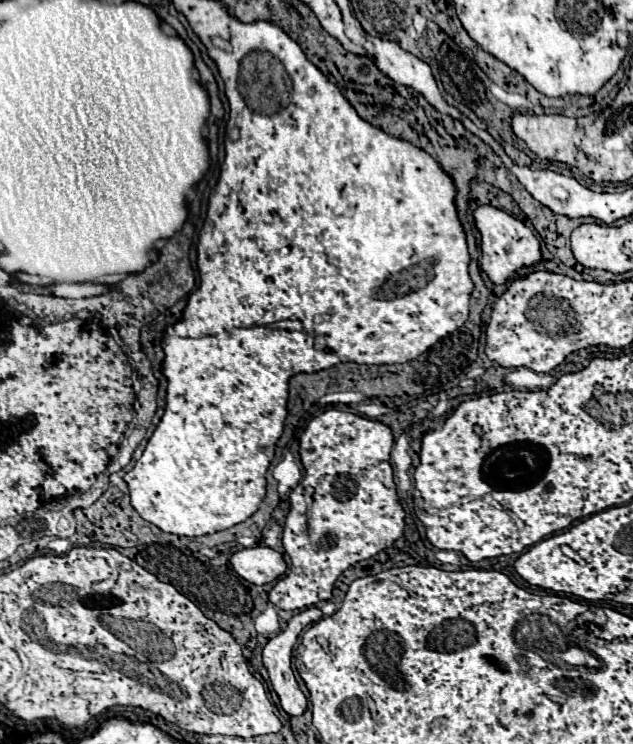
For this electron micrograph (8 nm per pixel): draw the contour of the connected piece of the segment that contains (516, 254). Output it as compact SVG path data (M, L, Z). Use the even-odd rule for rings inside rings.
M490 204L476 206L474 224L482 234L482 238L480 238L480 250L482 250L480 268L494 284L506 284L520 268L534 266L542 260L538 238L530 232L530 228L524 222L510 216L508 212L494 208Z

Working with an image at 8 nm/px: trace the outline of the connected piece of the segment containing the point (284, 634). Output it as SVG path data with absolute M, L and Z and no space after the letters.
M314 606L308 608L308 610L304 610L304 612L300 612L300 614L296 614L296 616L292 616L292 620L286 624L286 628L284 628L280 634L276 634L274 638L270 638L268 644L266 644L264 650L262 650L262 660L264 660L264 666L266 666L266 670L268 670L270 684L272 684L274 692L276 692L278 698L280 698L282 710L284 710L286 714L290 714L290 716L302 716L304 710L306 710L306 706L308 706L308 700L306 700L306 696L302 694L302 690L298 688L298 682L296 682L294 672L292 672L292 648L294 648L296 638L300 636L300 632L302 632L308 624L312 624L312 622L316 622L316 620L320 620L320 618L322 618L322 612L320 612L318 608L314 608Z

